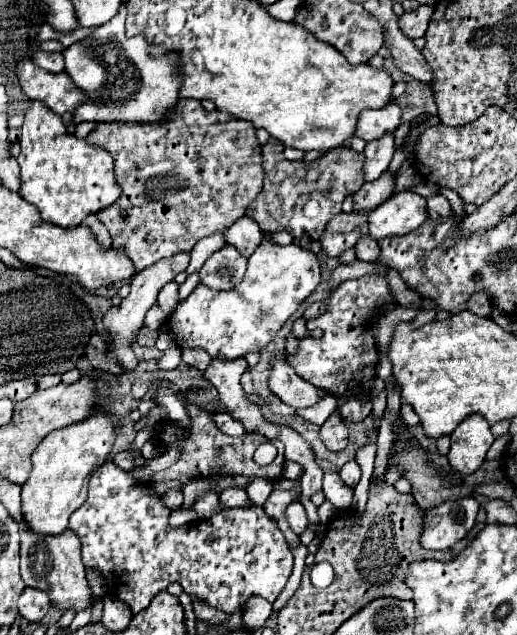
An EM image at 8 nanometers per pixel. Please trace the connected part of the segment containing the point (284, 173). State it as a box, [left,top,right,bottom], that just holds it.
[247,139,365,241]

